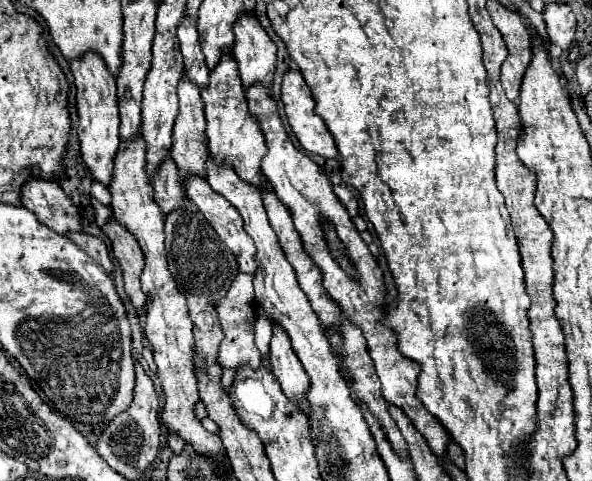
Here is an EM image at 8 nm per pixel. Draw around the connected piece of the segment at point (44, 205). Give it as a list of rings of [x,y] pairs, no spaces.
[[[30,177],[20,189],[22,205],[36,213],[36,217],[64,235],[66,231],[80,231],[80,211],[74,207],[72,199],[62,191],[56,179]]]

